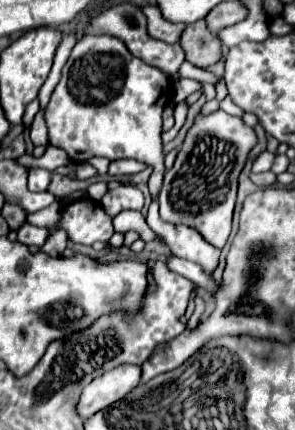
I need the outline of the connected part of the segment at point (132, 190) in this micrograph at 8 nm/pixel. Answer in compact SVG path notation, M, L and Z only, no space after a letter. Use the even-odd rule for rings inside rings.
M119 186L101 198L101 206L109 216L117 216L121 210L141 210L143 202L143 192L137 186Z

